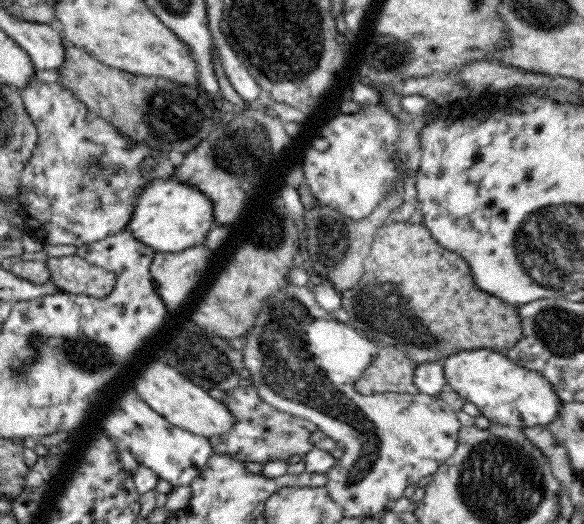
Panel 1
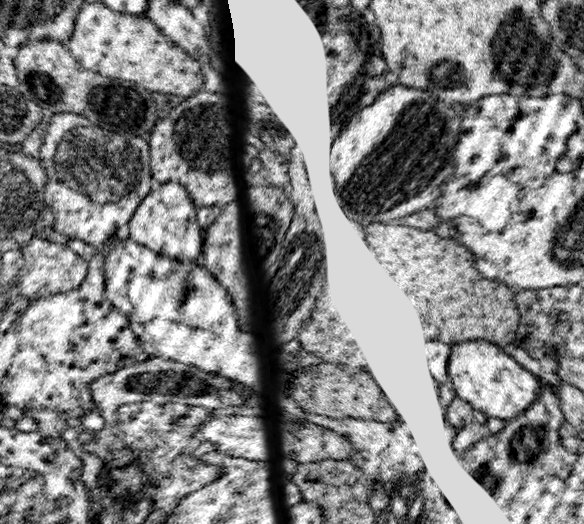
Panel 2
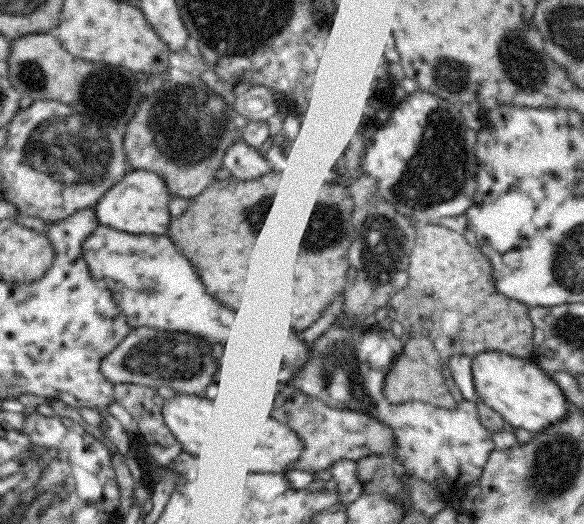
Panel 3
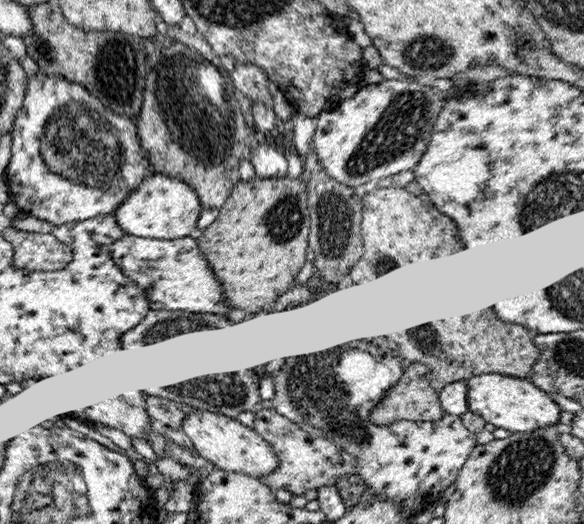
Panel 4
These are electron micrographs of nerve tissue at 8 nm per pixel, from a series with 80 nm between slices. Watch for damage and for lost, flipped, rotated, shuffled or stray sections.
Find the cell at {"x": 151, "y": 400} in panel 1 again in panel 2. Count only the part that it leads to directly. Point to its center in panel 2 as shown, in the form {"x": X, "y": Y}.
{"x": 255, "y": 438}

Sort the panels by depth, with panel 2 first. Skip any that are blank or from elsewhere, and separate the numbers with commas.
2, 3, 4, 1

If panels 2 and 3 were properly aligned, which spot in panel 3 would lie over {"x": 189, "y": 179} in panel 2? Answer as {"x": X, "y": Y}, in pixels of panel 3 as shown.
{"x": 165, "y": 170}

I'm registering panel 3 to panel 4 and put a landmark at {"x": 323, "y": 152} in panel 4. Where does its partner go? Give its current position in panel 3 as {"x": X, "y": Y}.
{"x": 369, "y": 172}

